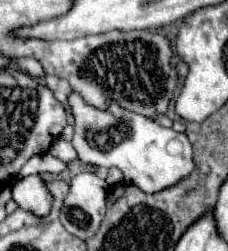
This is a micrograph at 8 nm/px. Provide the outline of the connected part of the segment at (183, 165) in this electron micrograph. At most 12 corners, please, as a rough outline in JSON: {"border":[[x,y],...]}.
{"border":[[68,99],[84,163],[146,195],[192,173],[184,133]]}

